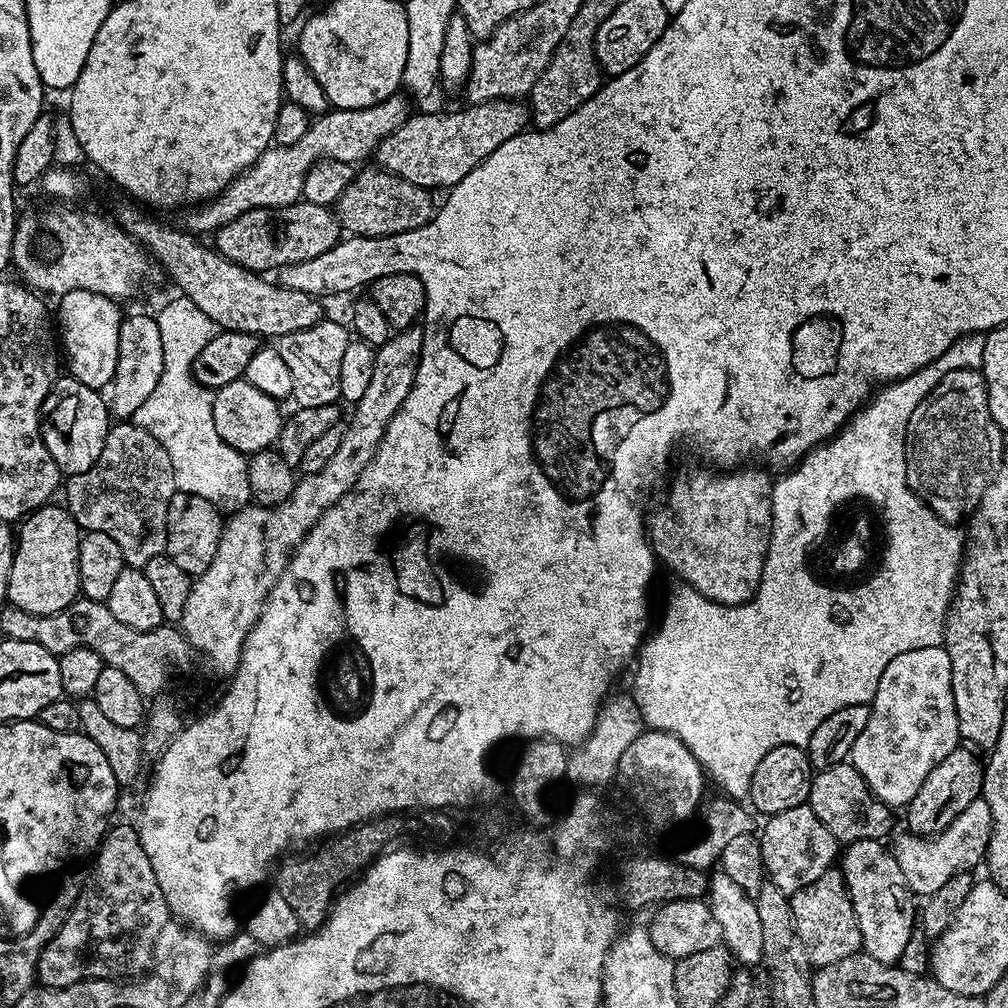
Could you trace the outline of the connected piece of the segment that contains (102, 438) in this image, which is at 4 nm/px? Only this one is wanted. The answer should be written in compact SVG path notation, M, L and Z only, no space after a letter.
M64 374L52 388L47 407L50 412L52 408L52 428L44 428L44 441L61 473L75 474L90 470L94 462L98 462L108 437L109 401L97 389L78 382L70 374Z

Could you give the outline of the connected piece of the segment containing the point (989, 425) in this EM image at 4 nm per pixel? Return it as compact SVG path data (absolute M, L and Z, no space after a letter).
M971 367L948 372L930 390L918 410L910 414L906 452L908 485L947 524L967 521L1005 459L1004 436L994 418L990 418L983 371Z

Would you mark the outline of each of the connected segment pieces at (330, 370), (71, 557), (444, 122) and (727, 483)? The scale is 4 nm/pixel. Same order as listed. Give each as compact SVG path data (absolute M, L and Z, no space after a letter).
M321 318L314 326L306 330L294 330L294 334L286 334L275 341L275 348L278 354L286 361L286 366L290 370L290 378L294 378L291 399L296 408L305 408L306 406L326 406L335 404L340 400L340 383L338 378L342 375L342 358L344 357L346 346L350 339L350 332L347 327L344 328L336 320Z
M67 507L37 508L23 521L24 529L18 532L18 547L12 559L8 579L7 603L30 614L45 616L66 610L81 595L80 542L82 529Z
M485 100L483 104L469 103L468 108L460 108L457 112L424 112L421 116L409 115L407 122L398 126L394 134L380 140L374 153L374 160L384 171L398 178L406 178L406 182L414 182L414 186L422 186L429 190L444 188L451 190L455 184L462 182L470 170L474 170L502 142L510 142L510 138L519 136L530 124L530 108L527 103L515 100Z
M748 466L729 474L724 470L692 472L676 488L665 508L650 516L652 549L661 565L664 564L683 583L698 590L706 598L719 604L745 604L756 597L768 548L774 542L772 530L773 477L768 477L760 466Z

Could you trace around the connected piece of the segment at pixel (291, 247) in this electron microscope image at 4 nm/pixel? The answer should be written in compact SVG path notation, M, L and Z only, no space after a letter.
M301 198L290 206L259 208L238 214L234 222L226 222L226 226L214 233L214 248L232 264L268 274L271 268L279 270L288 264L318 258L318 254L326 254L326 250L333 248L340 239L342 229L335 211L329 205L311 204Z

